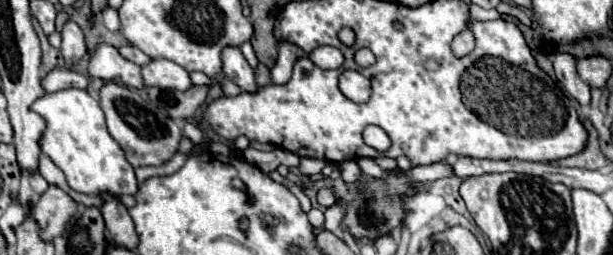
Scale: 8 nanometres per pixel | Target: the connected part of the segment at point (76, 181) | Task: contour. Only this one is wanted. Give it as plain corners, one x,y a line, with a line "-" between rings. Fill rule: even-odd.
69,88
57,94
45,94
31,106
31,110
41,114
47,122
41,150
65,172
67,184
73,190
97,196
137,194
133,166
127,162
121,146
111,138
99,102
85,90

